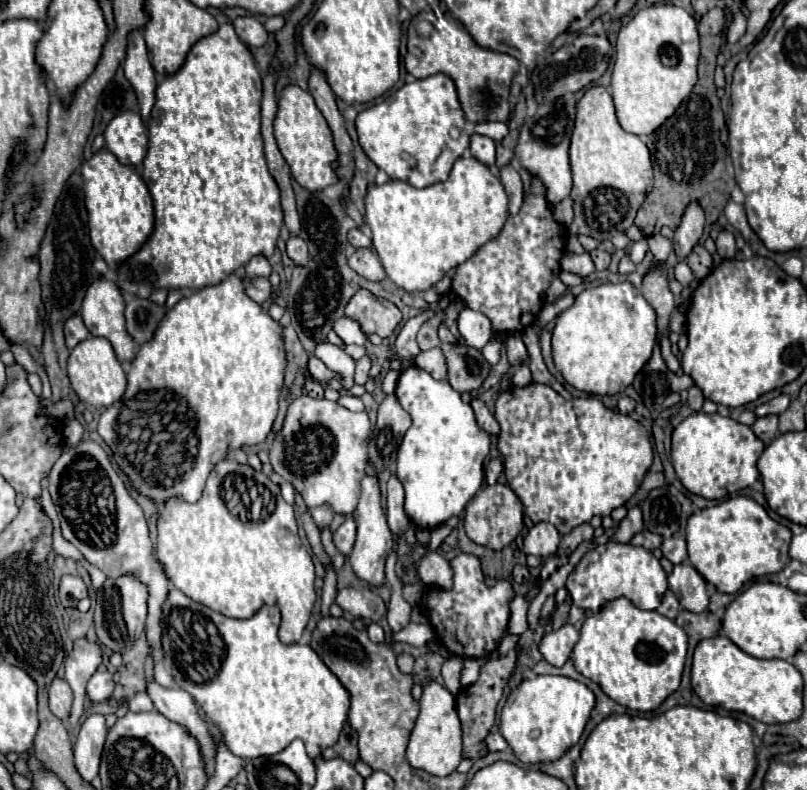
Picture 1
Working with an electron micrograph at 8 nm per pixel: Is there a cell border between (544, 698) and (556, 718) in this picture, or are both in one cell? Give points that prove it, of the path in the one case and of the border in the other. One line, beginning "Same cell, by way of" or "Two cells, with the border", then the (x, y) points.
Same cell, by way of (551, 712)

